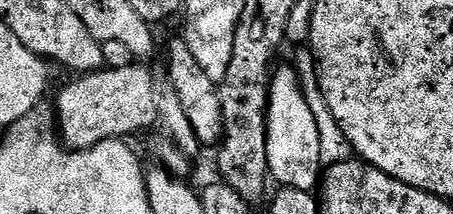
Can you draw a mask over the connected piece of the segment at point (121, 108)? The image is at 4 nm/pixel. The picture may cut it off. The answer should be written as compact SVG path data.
M134 64L127 68L114 70L102 68L91 74L82 74L74 77L74 82L69 82L61 90L55 105L55 118L59 123L59 134L64 145L70 150L89 150L95 144L106 142L112 138L128 139L128 134L137 134L140 130L149 130L158 125L157 95L159 85L153 79L153 74L148 70L148 65Z

